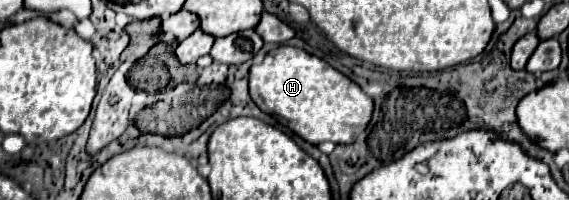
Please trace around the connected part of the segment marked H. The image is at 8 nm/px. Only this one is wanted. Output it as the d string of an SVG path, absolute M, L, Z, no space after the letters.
M280 45L266 53L264 61L250 67L250 97L280 125L288 127L304 141L318 145L322 141L352 143L372 117L372 99L346 75L302 49Z

